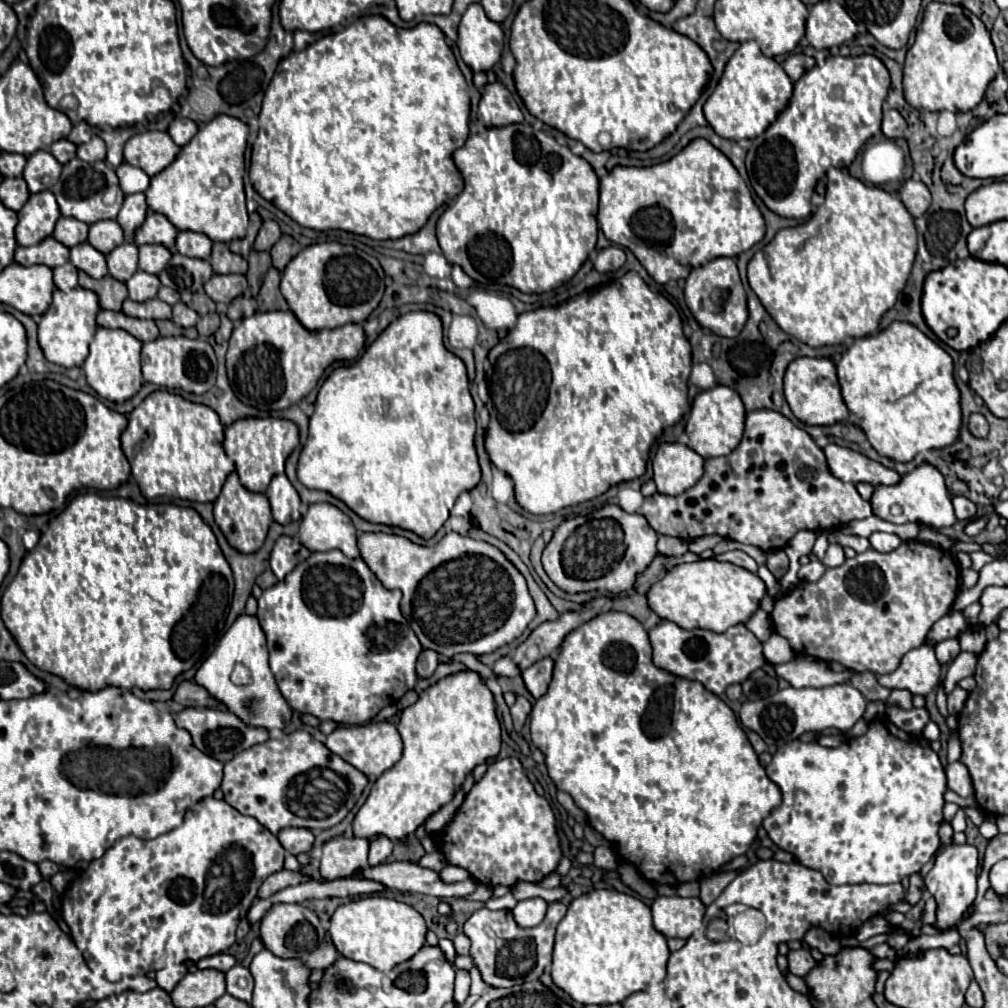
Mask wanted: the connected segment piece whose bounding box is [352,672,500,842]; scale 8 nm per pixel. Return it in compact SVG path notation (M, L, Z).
M458 672L424 690L418 702L402 712L398 732L404 740L404 754L374 782L366 804L358 810L352 824L356 838L374 840L378 836L386 836L392 842L408 840L408 836L412 836L428 820L430 814L438 812L454 798L454 794L462 788L466 776L478 764L496 758L500 752L500 722L496 718L494 698L476 672Z

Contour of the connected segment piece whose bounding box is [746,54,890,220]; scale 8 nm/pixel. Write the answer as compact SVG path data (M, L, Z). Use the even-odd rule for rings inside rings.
M864 54L864 56L848 56L848 58L844 58L844 56L832 56L832 58L826 60L826 64L824 64L822 68L820 68L820 66L814 66L808 74L804 74L804 76L794 84L794 96L790 98L790 102L788 102L788 106L784 108L784 112L780 112L780 116L776 118L776 122L774 122L762 136L758 136L758 138L752 140L752 150L748 152L748 158L746 158L746 168L748 168L750 184L752 184L754 192L762 198L762 202L764 202L774 214L778 214L778 216L782 216L782 218L798 218L798 220L800 220L800 218L808 218L808 216L812 214L810 198L812 198L812 194L814 194L814 188L816 188L818 180L828 172L830 166L834 166L834 168L848 168L848 166L854 162L854 158L856 158L856 154L860 152L860 148L864 146L864 142L866 142L868 138L872 138L872 136L880 130L882 104L884 104L884 100L886 100L888 88L890 88L890 74L888 74L886 66L884 66L876 56L868 56L868 54Z

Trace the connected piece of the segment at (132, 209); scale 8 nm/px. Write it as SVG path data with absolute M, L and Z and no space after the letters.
M130 194L124 200L124 206L116 218L116 222L120 224L120 228L124 230L126 242L134 244L134 234L136 230L144 224L148 214L148 206L146 206L146 196L144 194Z

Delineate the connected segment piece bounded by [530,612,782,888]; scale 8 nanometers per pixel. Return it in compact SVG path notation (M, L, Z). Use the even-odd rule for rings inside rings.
M606 612L598 618L592 618L590 622L584 622L582 626L578 626L566 636L562 650L556 658L554 678L550 682L550 688L542 698L536 700L532 708L530 738L532 738L532 744L538 750L542 750L548 776L556 784L556 788L562 792L568 792L574 798L576 806L586 812L590 828L594 828L598 834L604 836L604 840L612 844L612 850L618 856L618 860L632 864L636 872L654 886L668 884L678 888L684 882L694 882L694 880L702 880L706 876L718 874L724 864L748 852L748 848L756 840L762 820L782 802L780 788L766 776L766 770L758 760L758 754L754 752L744 728L740 726L730 706L726 706L716 694L706 690L700 682L674 676L654 666L648 632L642 628L642 624L636 618L624 612Z

